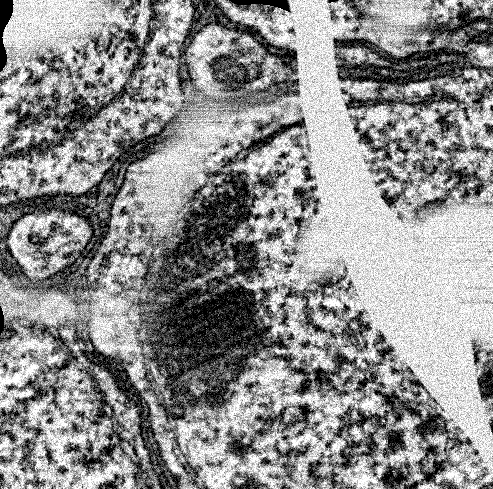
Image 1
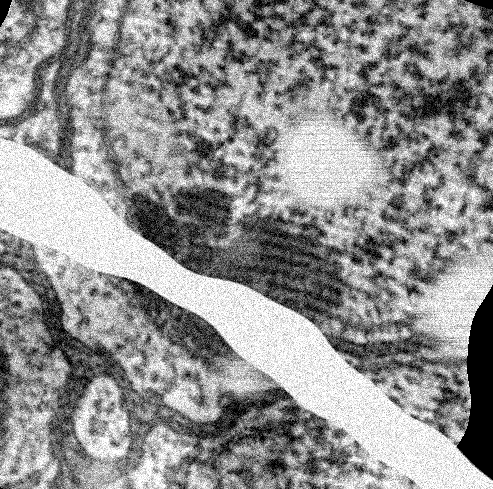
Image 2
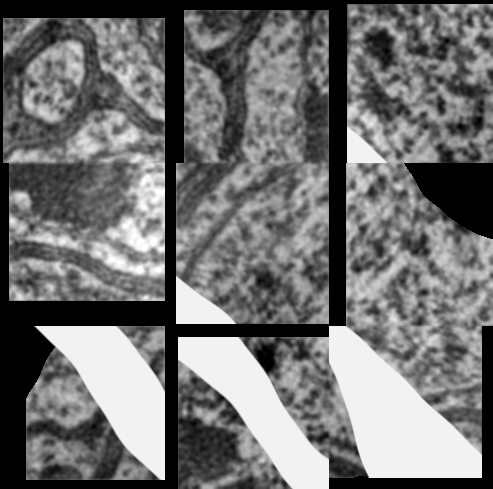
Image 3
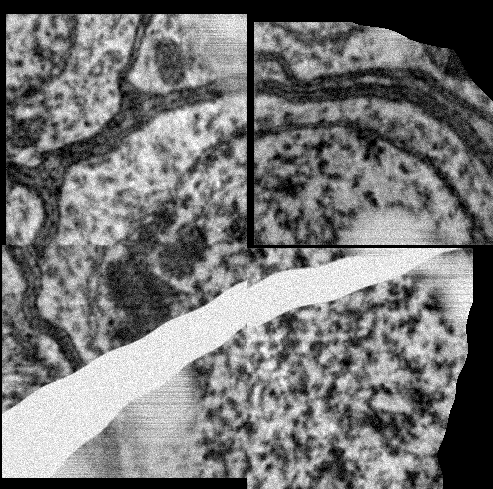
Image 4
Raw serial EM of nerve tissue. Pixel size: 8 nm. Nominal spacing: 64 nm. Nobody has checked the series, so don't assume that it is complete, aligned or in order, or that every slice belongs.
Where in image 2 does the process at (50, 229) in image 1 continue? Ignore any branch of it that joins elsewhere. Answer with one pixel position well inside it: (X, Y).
(100, 421)

